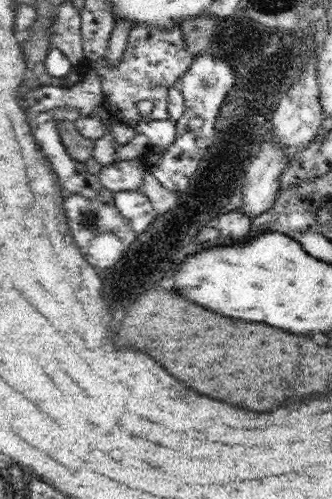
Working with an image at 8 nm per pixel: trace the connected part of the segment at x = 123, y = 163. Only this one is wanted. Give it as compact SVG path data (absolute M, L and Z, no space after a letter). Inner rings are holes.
M117 160L110 167L99 171L102 185L110 191L141 191L144 164L138 160Z

